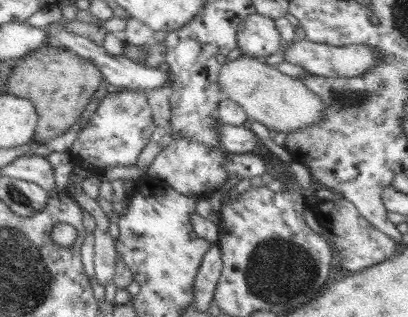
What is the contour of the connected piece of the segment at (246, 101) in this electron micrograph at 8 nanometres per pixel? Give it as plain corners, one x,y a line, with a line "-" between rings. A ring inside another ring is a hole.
240,56
224,63
218,83
222,96
242,106
249,121
258,121
269,130
286,134
302,127
314,127
324,119
324,102
320,96
310,91
301,78
288,76
263,59

